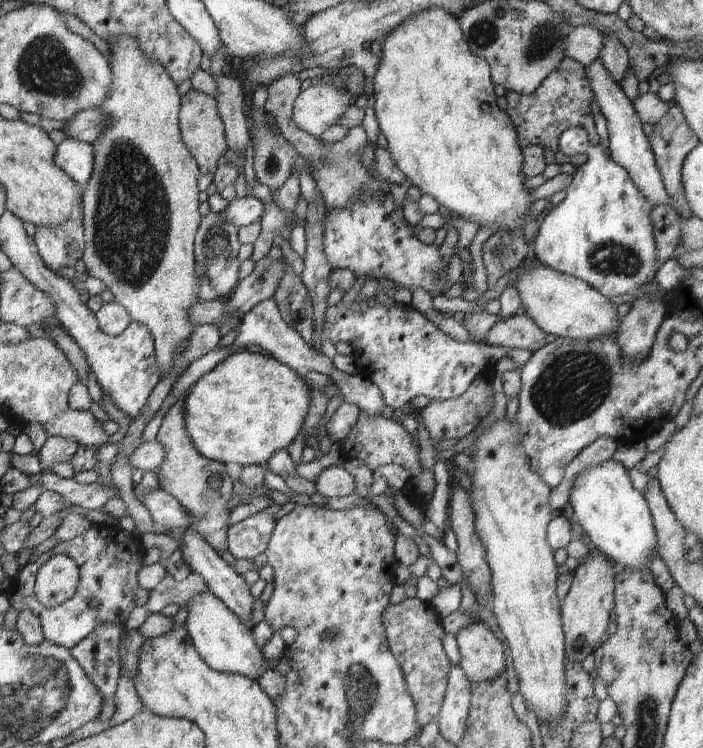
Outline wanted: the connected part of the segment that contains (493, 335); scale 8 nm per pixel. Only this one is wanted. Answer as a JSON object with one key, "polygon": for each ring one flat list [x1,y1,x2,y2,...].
{"polygon":[[521,313,495,323,479,343,495,348,526,349,533,353,544,346,546,335,528,315]]}

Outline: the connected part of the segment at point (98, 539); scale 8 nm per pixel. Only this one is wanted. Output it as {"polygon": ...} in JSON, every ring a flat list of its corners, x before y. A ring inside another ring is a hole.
{"polygon":[[107,524,94,525,83,535,69,541,60,541,46,554,42,554,34,563,28,563,14,576,6,592,9,604,20,612,30,609,38,618,41,618,41,627,46,640,63,646,74,648,84,640,100,623,114,623,124,626,130,612,136,606,134,594,140,588,138,571,143,564,146,548,134,534,125,531,119,526],[66,555,72,558,79,568,79,581,76,592,66,602,52,608,46,608,34,592,35,578,42,568,42,562,54,556],[96,604,96,608,94,608]]}

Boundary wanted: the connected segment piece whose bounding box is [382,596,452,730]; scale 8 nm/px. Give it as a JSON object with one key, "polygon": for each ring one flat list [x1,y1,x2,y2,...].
{"polygon":[[417,596,405,599,399,605,388,605,382,615,387,641,402,669,409,693,413,698,417,721,421,730,429,722,435,724,447,689,452,666,443,647,443,627,433,606]]}

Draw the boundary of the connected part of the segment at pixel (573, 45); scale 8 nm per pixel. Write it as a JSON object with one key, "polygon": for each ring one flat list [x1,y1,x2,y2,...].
{"polygon":[[590,25,574,27,565,38,565,56,584,66,597,61,603,45,602,34]]}

